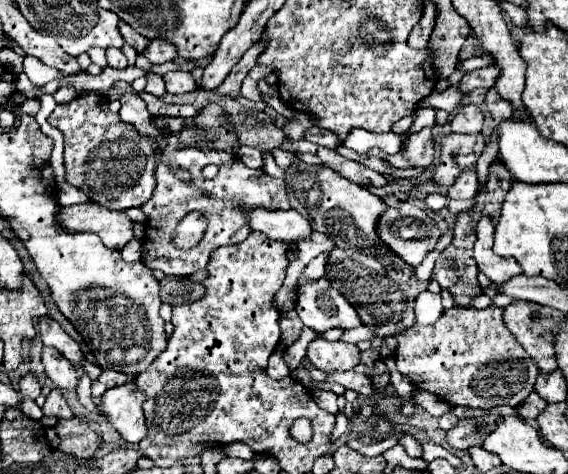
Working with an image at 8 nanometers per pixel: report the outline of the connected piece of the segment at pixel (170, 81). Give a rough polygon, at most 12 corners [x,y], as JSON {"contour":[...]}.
{"contour":[[167,72],[167,92],[189,94],[199,90],[191,72]]}

